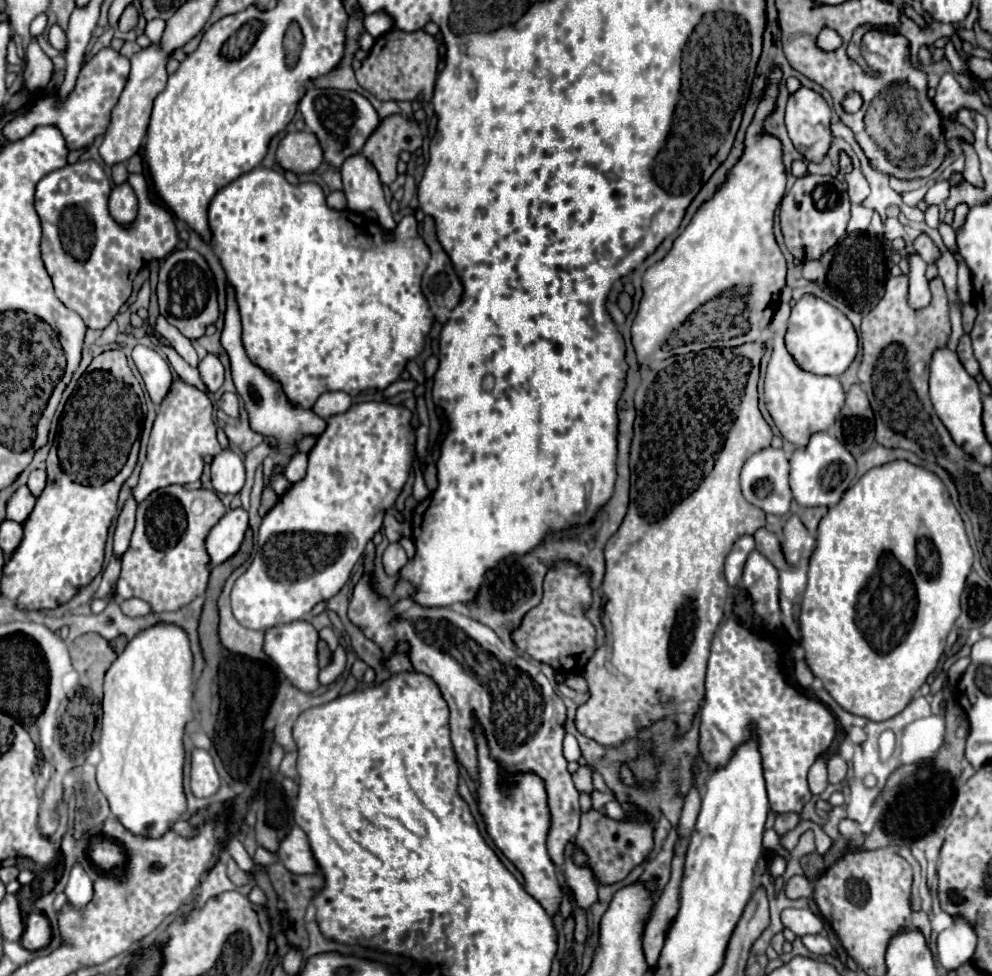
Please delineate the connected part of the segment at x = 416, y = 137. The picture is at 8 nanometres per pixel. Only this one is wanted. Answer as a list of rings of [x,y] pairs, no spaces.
[[[390,115],[380,119],[374,133],[368,137],[362,147],[362,155],[366,155],[376,167],[380,181],[390,185],[398,173],[396,163],[402,151],[416,151],[422,145],[422,131],[416,121],[406,119],[402,115]]]

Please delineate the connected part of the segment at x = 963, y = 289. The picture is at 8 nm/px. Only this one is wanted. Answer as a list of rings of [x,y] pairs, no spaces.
[[[964,261],[958,263],[958,293],[960,293],[960,299],[964,303],[970,301],[970,293],[972,293],[972,283],[970,283],[970,271],[968,271],[968,265]]]

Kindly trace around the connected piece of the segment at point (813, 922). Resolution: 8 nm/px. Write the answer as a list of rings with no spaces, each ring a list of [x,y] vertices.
[[[784,909],[782,923],[784,923],[784,927],[792,929],[798,937],[804,937],[810,933],[820,933],[824,929],[822,921],[810,909]]]

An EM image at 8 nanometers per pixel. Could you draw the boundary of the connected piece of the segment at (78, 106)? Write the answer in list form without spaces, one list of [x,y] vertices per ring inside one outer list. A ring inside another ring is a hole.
[[[112,47],[100,49],[90,61],[86,61],[80,69],[80,75],[76,79],[76,87],[62,99],[58,93],[42,93],[38,95],[32,105],[16,115],[12,121],[4,125],[4,137],[8,141],[18,141],[34,131],[38,125],[56,125],[62,127],[62,135],[66,139],[66,147],[70,151],[90,147],[98,135],[104,135],[110,123],[110,109],[116,105],[120,91],[126,85],[126,77],[130,71],[130,61],[114,51]]]

